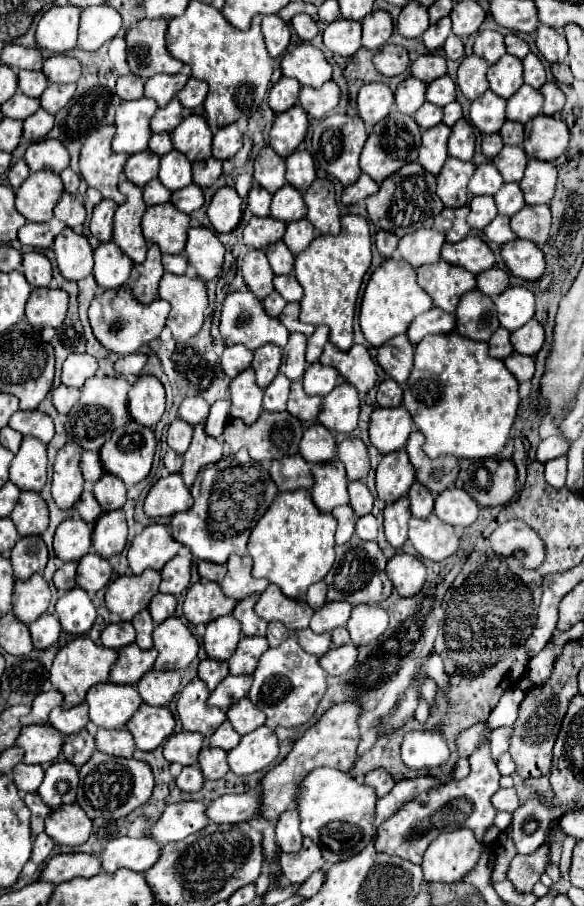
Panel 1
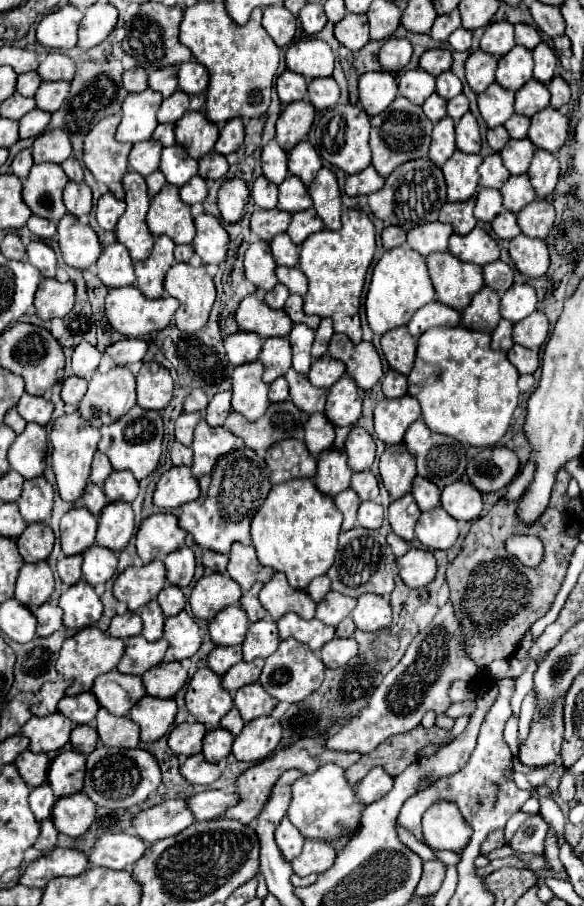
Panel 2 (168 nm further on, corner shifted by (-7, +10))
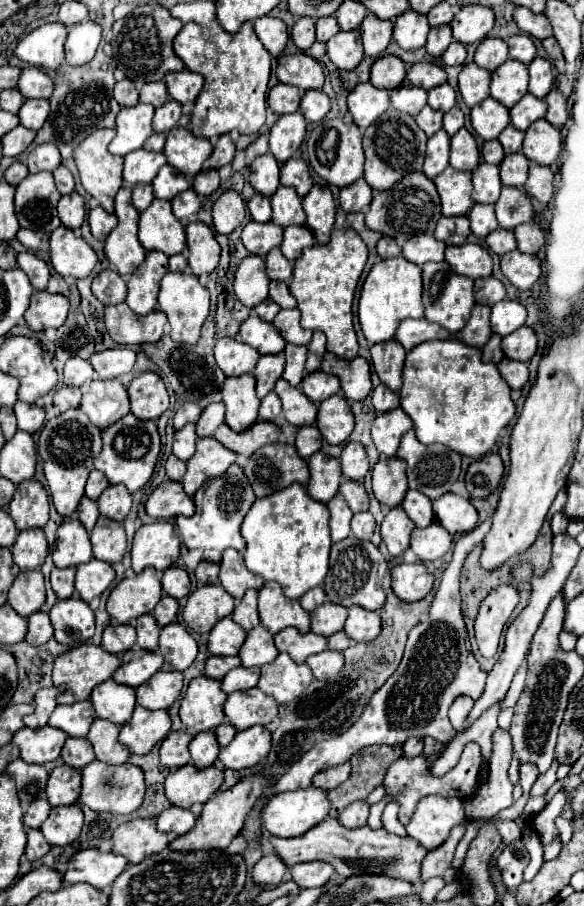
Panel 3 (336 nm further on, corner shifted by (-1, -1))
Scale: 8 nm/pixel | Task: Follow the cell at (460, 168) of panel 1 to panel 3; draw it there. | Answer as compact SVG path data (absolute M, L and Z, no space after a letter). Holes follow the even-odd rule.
M448 165L444 173L434 179L434 185L440 195L442 213L446 217L466 215L474 201L472 201L472 173L470 171L456 171Z

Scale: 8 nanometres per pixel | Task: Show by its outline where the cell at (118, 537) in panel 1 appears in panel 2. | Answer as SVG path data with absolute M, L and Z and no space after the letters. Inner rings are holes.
M110 502L98 518L96 544L118 552L126 548L132 534L134 534L134 514L130 504Z

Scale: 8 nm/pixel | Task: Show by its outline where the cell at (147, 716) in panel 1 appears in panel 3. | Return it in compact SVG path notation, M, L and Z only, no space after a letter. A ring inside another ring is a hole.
M136 707L132 719L120 729L120 741L134 755L148 755L156 743L170 733L168 711L148 711Z

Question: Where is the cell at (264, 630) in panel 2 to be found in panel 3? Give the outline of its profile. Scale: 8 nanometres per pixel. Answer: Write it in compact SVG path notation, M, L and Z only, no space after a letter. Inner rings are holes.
M258 625L256 629L252 629L248 633L248 637L238 653L244 667L266 665L276 655L278 655L278 649L274 645L274 637L272 637L272 633L268 633L268 629L264 625Z

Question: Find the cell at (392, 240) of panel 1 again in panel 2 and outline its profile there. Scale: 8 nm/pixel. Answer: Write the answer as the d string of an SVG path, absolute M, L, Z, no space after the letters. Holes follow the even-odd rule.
M400 226L384 228L384 232L382 232L382 246L384 246L384 250L402 246L404 242L406 242L406 230L402 230Z

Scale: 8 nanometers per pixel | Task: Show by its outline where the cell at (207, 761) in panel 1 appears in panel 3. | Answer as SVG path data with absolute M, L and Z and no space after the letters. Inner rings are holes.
M204 731L198 733L192 743L190 743L190 755L192 755L192 763L198 769L206 769L208 765L214 765L220 753L220 745L216 741L214 731Z

